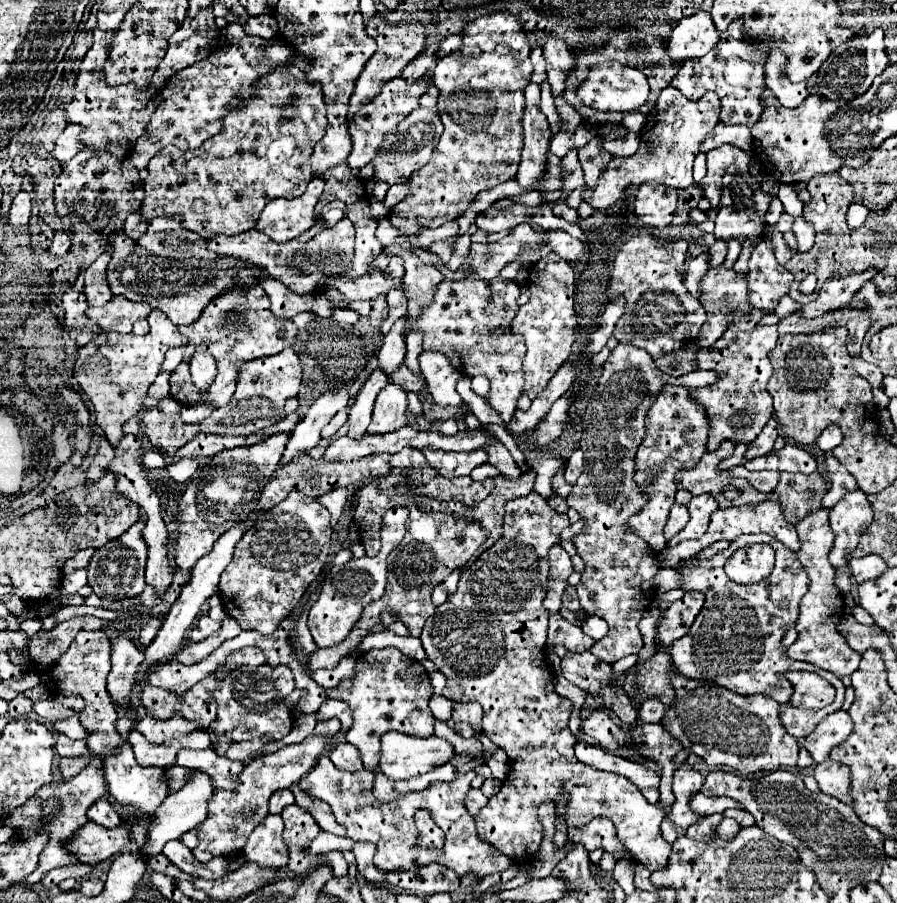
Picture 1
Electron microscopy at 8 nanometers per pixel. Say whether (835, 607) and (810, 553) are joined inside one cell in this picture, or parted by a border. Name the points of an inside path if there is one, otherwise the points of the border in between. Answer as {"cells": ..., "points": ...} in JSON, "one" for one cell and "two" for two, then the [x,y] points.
{"cells":"one","points":[[825,575]]}

